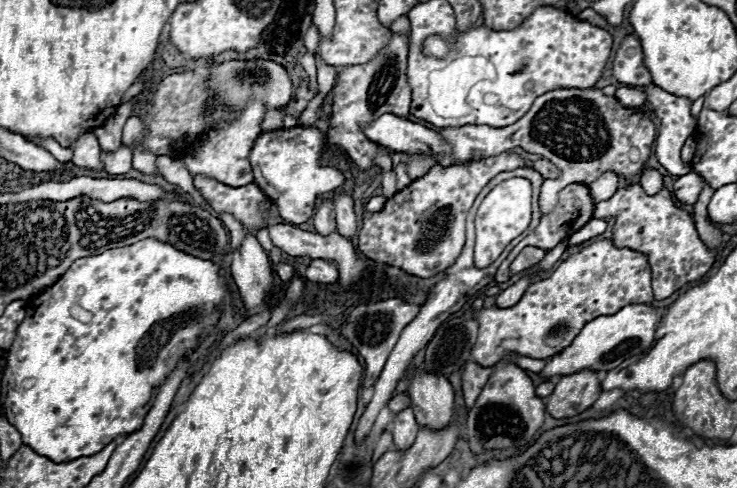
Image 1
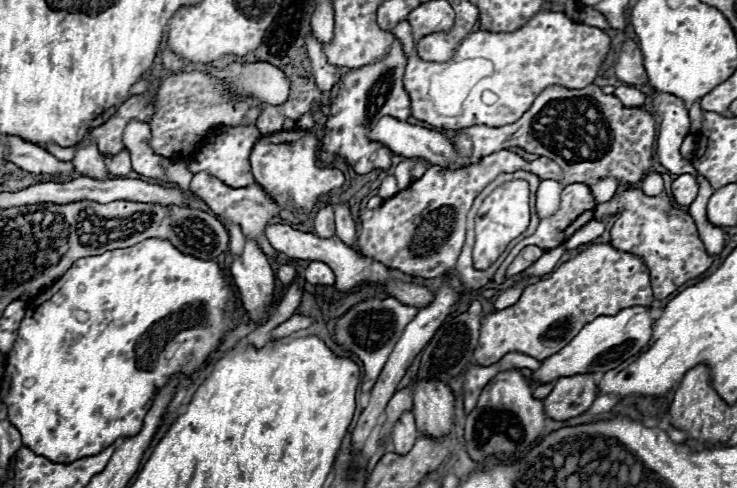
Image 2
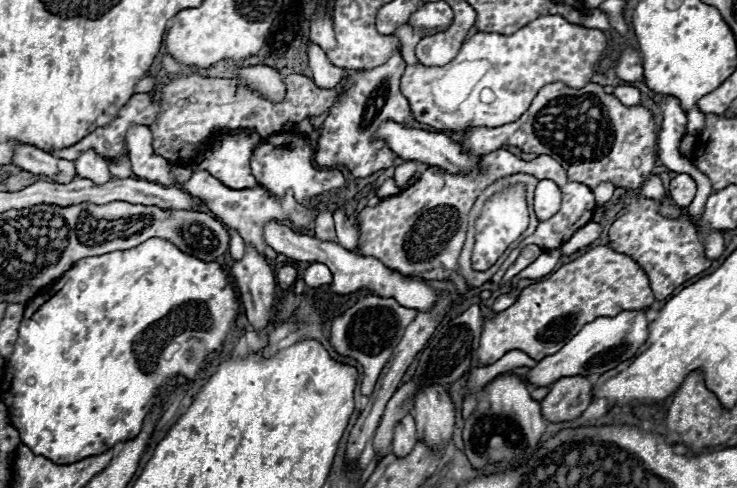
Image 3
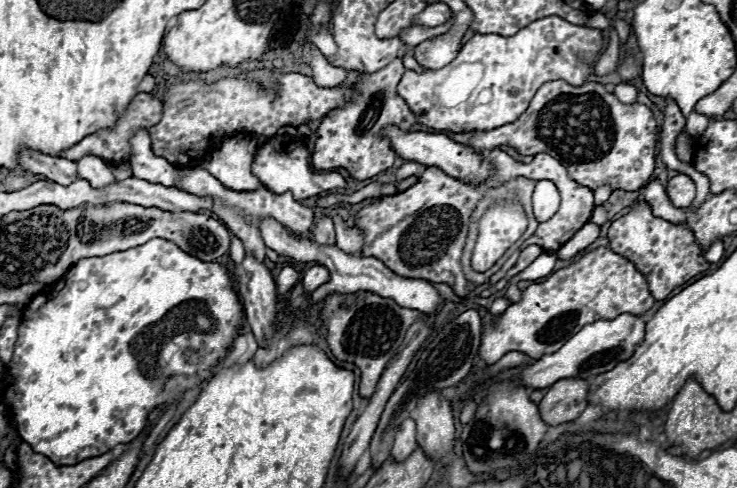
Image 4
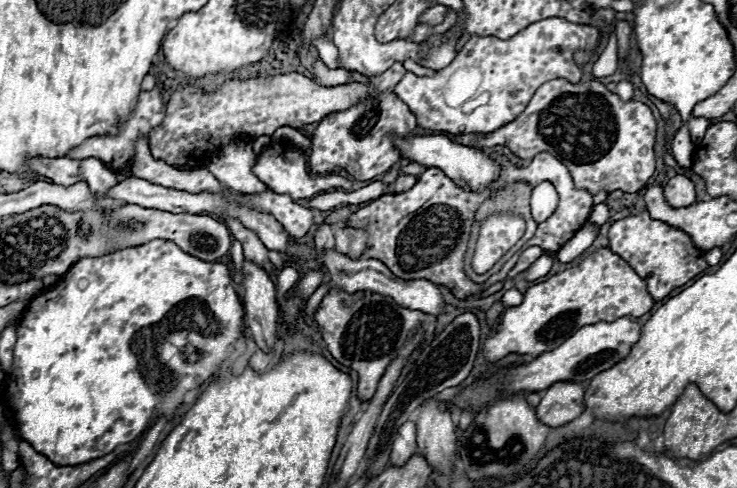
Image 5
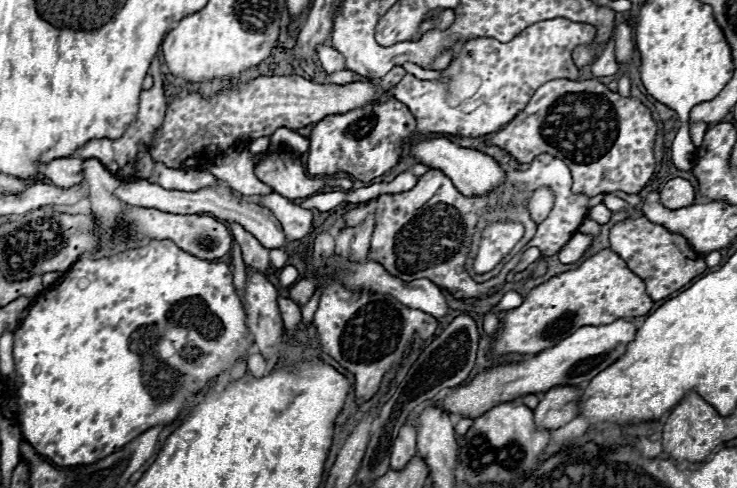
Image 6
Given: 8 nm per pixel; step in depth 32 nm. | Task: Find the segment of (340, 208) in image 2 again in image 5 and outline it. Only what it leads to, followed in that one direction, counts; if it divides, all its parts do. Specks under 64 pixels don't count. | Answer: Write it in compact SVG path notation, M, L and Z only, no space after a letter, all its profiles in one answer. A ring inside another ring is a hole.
M338 226L338 230L336 230L336 248L338 248L338 252L342 252L346 256L362 258L368 236L369 232L366 229L350 228L350 226L340 228Z

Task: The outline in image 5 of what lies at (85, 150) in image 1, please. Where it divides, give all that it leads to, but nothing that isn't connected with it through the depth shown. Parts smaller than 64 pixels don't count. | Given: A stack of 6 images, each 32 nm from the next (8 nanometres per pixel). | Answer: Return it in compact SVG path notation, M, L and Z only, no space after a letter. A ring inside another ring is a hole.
M84 158L80 160L80 176L88 182L90 190L96 194L104 194L108 188L118 184L114 172L100 158Z

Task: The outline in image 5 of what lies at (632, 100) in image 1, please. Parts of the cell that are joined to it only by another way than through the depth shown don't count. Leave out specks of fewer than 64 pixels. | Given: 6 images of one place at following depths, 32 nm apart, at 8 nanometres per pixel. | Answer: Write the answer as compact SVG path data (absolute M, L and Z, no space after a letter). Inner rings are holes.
M622 80L622 82L618 82L618 86L616 86L616 94L618 94L624 102L630 102L630 100L634 98L634 86L632 86L628 80Z

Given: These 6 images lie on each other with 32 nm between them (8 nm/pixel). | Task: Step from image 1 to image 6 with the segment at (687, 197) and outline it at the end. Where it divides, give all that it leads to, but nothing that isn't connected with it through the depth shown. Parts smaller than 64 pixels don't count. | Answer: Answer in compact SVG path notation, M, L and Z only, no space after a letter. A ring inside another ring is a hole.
M674 178L660 188L662 204L672 210L690 206L694 202L692 198L694 198L694 186L686 178Z

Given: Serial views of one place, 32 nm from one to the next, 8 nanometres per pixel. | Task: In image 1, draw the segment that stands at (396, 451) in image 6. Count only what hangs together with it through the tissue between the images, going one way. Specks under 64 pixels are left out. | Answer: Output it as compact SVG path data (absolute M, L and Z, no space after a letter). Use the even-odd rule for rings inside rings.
M410 408L402 410L402 412L396 416L394 424L392 424L394 446L396 446L398 450L410 448L410 444L414 442L414 436L418 434L418 428L420 428L420 426L418 426L418 422L416 422L416 418L414 418L414 412L412 412Z

